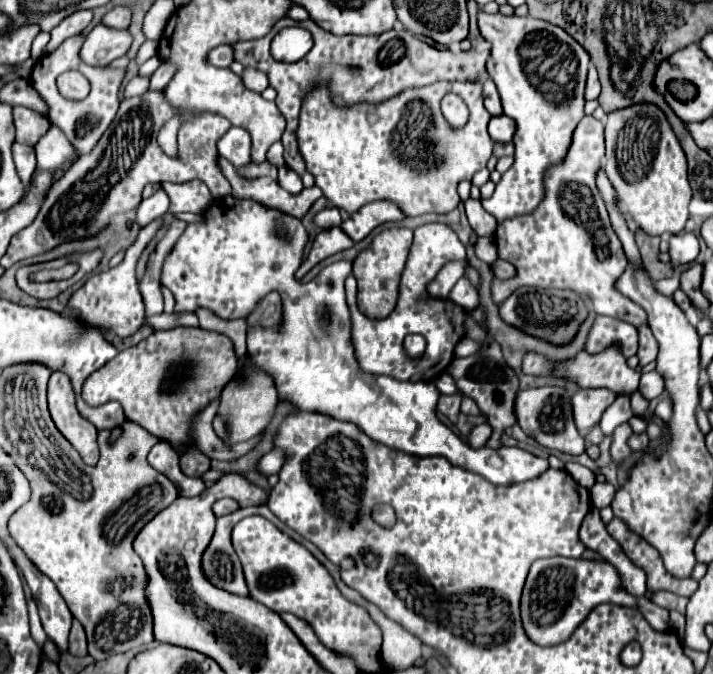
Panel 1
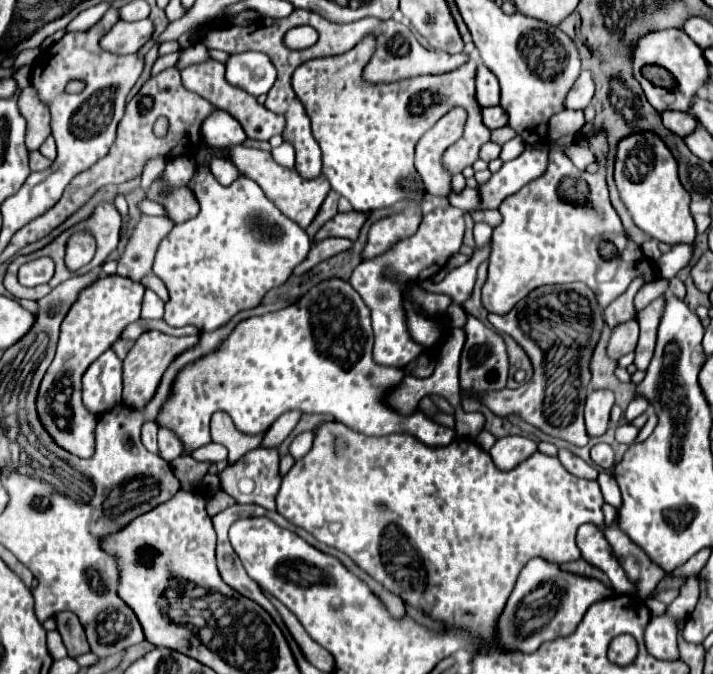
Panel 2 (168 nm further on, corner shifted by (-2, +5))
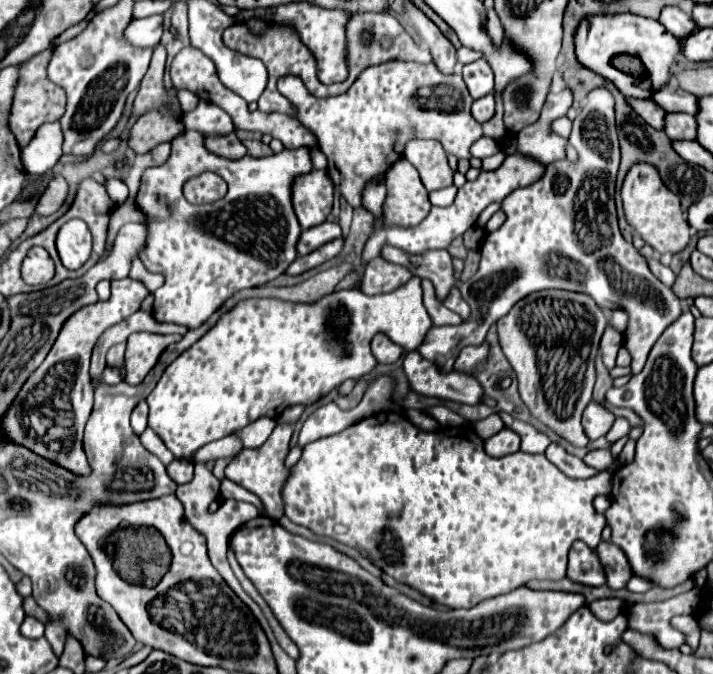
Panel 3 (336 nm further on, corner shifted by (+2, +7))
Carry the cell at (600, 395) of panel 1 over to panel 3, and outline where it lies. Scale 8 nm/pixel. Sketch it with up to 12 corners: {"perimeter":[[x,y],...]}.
{"perimeter":[[590,401],[582,425],[594,441],[610,431],[616,417]]}

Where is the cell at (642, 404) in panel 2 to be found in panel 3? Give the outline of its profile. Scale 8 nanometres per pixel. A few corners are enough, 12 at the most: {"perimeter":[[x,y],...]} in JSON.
{"perimeter":[[622,417],[614,421],[608,431],[608,443],[616,443],[630,431],[628,421]]}

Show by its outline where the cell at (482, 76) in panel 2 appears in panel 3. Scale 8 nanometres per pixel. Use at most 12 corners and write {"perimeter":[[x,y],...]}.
{"perimeter":[[486,59],[462,67],[472,99],[494,91],[494,73]]}

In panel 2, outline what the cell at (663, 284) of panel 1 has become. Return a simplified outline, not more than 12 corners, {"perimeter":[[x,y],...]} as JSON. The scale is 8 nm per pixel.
{"perimeter":[[658,277],[636,293],[636,311],[668,291],[668,281]]}

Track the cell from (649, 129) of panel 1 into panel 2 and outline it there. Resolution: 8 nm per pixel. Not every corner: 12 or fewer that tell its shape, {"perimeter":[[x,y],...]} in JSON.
{"perimeter":[[660,135],[616,147],[614,181],[634,223],[694,241],[690,193]]}

